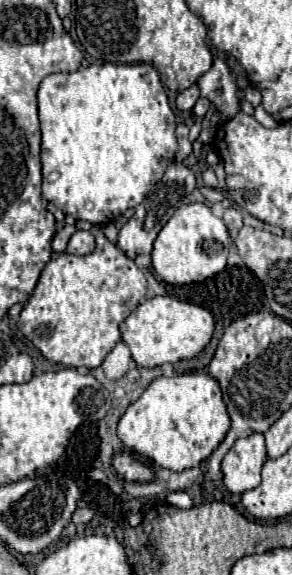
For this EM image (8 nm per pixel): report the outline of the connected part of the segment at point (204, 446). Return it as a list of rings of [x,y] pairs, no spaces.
[[[210,374],[158,376],[144,394],[132,402],[118,422],[118,438],[132,450],[148,456],[154,464],[180,472],[204,462],[224,440],[230,416],[224,408],[220,384]]]

